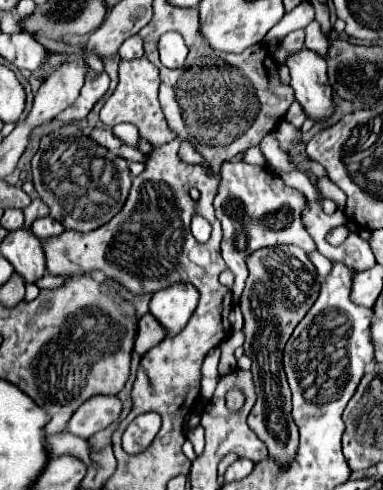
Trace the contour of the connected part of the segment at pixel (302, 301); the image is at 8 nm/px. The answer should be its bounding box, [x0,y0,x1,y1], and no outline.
[241,246,319,464]

